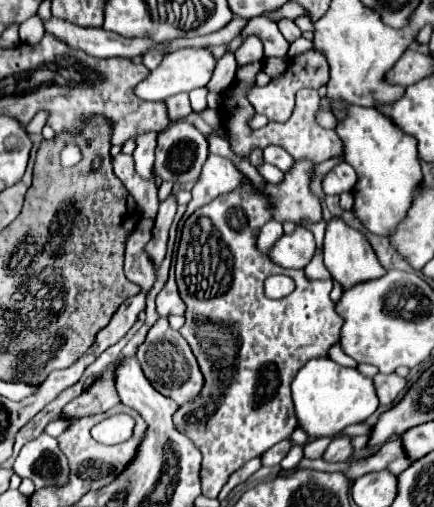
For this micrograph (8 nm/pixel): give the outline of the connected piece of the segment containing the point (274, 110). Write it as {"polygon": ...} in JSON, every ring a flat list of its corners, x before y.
{"polygon":[[310,48,294,58,288,58,288,66,286,70,272,78,266,86,250,86,250,90,246,92,248,94,248,100,252,100,252,108,258,112,258,114,263,114,267,116,269,121,275,121,284,123,286,122,293,112,294,108,294,96,300,88,314,88,318,90,320,86,326,86,328,82,328,60,326,60,326,54,318,48]]}

